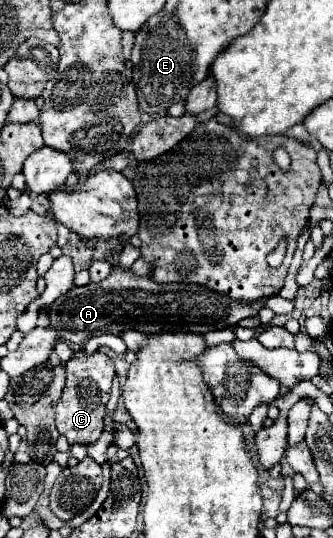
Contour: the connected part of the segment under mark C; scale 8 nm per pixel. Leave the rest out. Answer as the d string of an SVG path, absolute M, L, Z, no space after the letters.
M77 351L73 355L73 359L67 363L65 371L67 371L67 385L63 389L63 395L57 403L57 407L55 407L57 429L61 435L67 437L67 441L71 445L75 445L75 443L91 445L101 437L101 433L105 429L105 425L103 425L105 405L109 401L111 381L115 377L113 361L101 351L97 351L93 355L85 355L81 351Z

